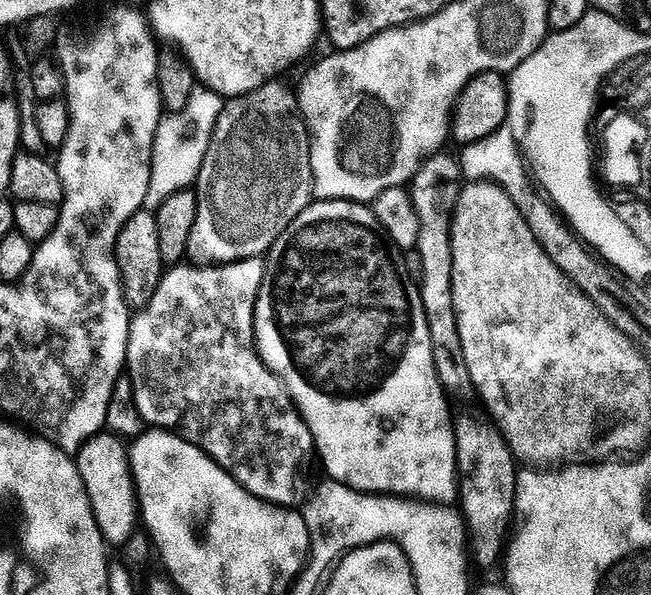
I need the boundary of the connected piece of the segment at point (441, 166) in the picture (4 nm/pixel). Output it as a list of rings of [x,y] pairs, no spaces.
[[[437,154],[429,157],[418,170],[414,186],[411,189],[412,200],[416,204],[420,218],[420,233],[415,251],[420,252],[418,262],[418,280],[426,280],[426,270],[430,286],[446,286],[446,278],[452,278],[452,213],[456,210],[456,201],[462,191],[462,164],[452,156]]]

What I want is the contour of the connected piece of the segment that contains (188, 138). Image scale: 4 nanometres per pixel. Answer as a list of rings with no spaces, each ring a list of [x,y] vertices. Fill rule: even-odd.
[[[196,90],[180,112],[168,112],[158,126],[158,134],[152,151],[150,186],[144,199],[144,208],[155,210],[174,194],[191,189],[200,176],[212,135],[225,101],[217,92]]]

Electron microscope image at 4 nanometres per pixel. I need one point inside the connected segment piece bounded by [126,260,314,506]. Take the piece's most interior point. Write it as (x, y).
(194, 370)

